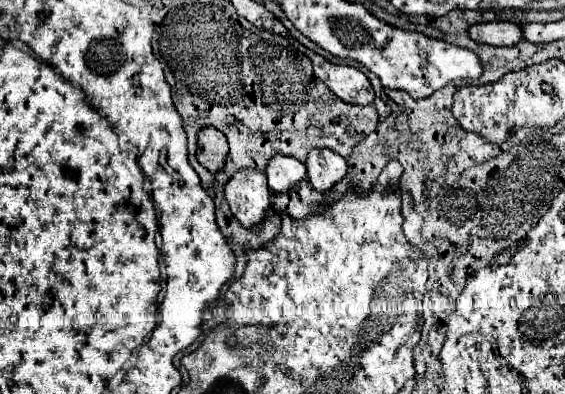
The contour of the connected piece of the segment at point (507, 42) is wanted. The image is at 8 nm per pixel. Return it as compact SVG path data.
M492 21L492 23L476 23L468 29L470 37L478 43L486 43L486 45L504 45L504 47L512 47L520 41L524 41L522 37L522 25L518 23L508 23L508 21Z

